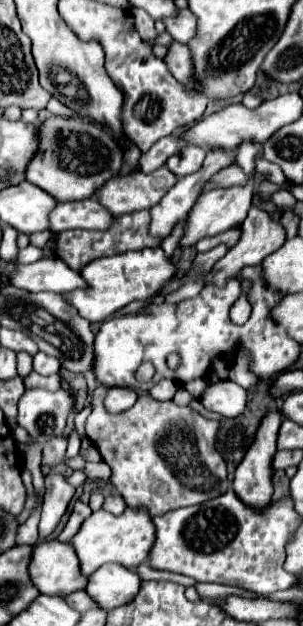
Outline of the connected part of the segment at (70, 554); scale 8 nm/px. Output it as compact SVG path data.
M50 539L34 547L30 579L44 595L66 597L86 589L88 577L80 571L80 561L70 543Z

